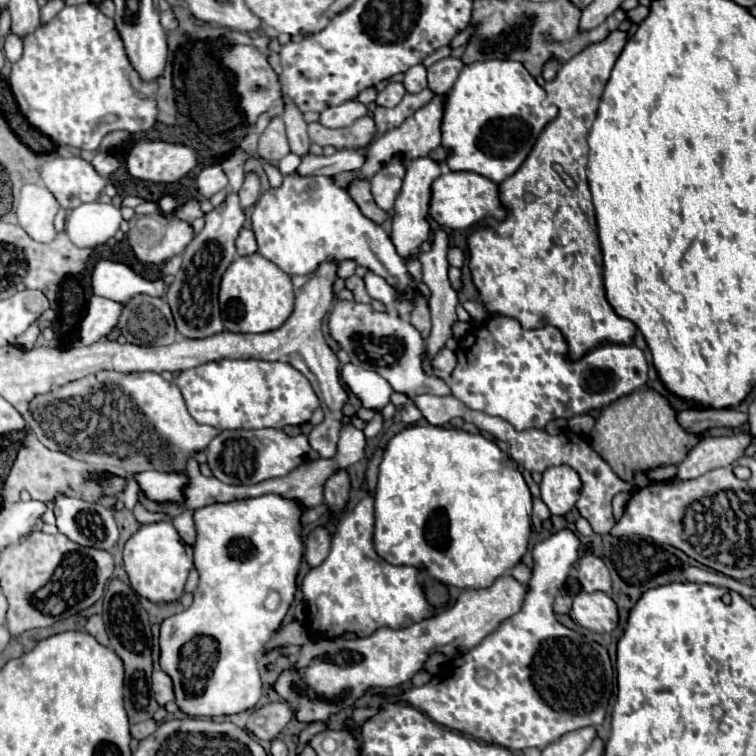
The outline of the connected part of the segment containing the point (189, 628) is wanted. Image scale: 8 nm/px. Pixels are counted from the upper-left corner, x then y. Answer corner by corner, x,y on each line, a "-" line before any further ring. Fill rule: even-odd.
276,494
236,500
228,504
212,504
194,512
194,524
198,530
194,566
200,574
200,584
194,592
194,602
190,608
166,618
160,626
160,668
174,682
174,702
176,706
196,718
232,716
246,712
256,706
262,696
262,682
256,666
256,658
270,642
272,634
278,630
282,618
286,616
294,594
296,594
296,574
302,560
304,542
300,538
300,514
302,508
296,500
286,500
-
244,540
248,546
234,554
234,542
-
276,594
278,604
270,606
268,598
-
196,636
210,636
210,642
190,642

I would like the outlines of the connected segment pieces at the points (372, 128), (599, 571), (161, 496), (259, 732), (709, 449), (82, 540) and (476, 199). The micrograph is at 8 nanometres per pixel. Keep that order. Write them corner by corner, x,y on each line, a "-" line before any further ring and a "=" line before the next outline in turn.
362,116
346,128
326,128
320,122
308,124
308,136
312,142
320,146
334,146
336,150
366,148
372,142
372,134
376,134
376,124
370,116
=
590,552
578,560
578,580
586,592
612,592
612,580
606,564
=
142,472
136,476
140,488
150,500
156,502
178,502
184,504
182,488
188,484
184,474
166,474
166,472
=
274,702
258,708
246,722
246,730
258,740
274,740
292,720
292,710
284,702
=
740,430
732,436
722,436
722,438
704,438
690,450
686,460
678,466
676,478
690,480
714,468
728,466
744,456
744,450
752,444
752,440
754,438
748,430
=
56,494
54,516
58,530
80,546
112,550
118,540
114,510
100,502
86,502
=
444,172
436,178
436,182
432,182
430,218
434,218
442,228
466,230
486,218
502,220
504,216
506,210
502,208
498,198
498,184
484,176
472,172

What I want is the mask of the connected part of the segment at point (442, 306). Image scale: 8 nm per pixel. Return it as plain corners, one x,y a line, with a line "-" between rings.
438,230
436,232
436,238
432,242
432,250
430,252
422,252
420,254
420,264
422,264
422,270
424,270
424,276
422,276
422,282
428,286
430,290
430,312
432,312
432,334
430,338
426,340
426,350
428,350
428,358
432,360
436,356
436,352
440,348
444,348
444,342
452,336
452,324
458,322
456,318
456,304
458,304
458,298
456,298
456,290
452,288
450,280
448,280
448,260
446,260
446,250
448,250
448,236
446,232

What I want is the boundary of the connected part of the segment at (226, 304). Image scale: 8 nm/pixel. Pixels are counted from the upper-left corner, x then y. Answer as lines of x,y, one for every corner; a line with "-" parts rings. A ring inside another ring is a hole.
250,254
236,258
222,276
220,282
220,308
224,326
230,332
270,332
280,328
294,308
294,292
290,276
284,274
276,264
268,262
262,254

